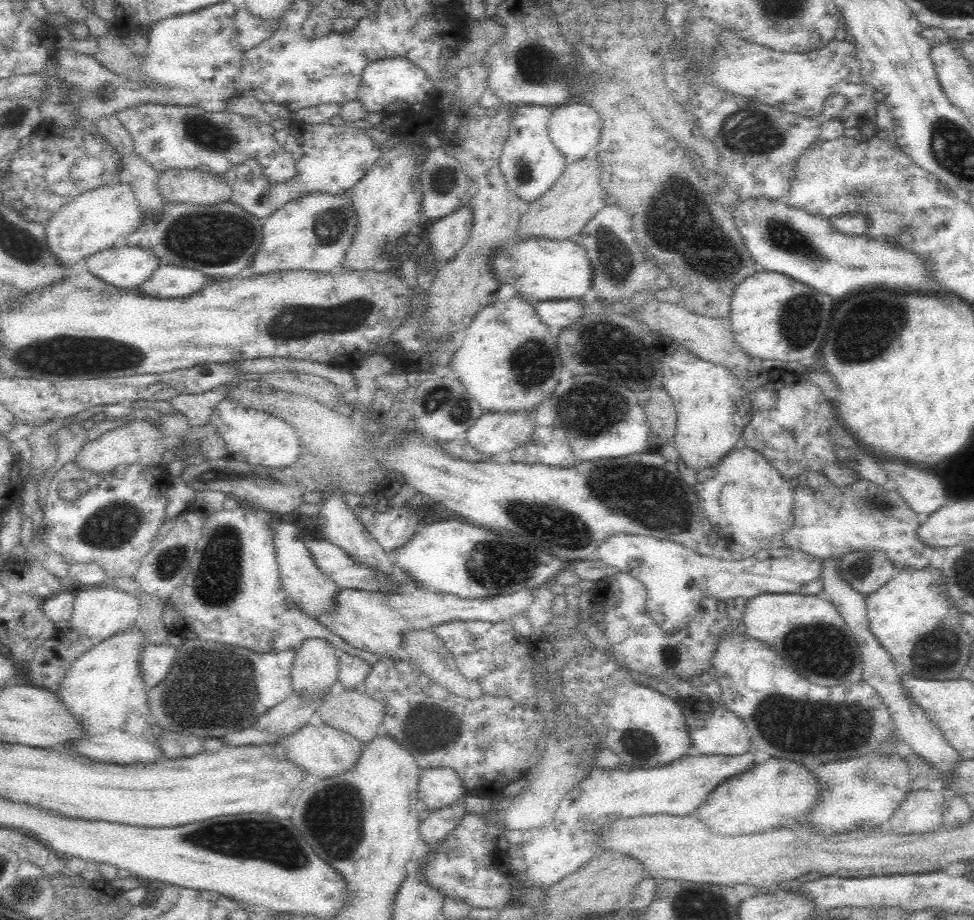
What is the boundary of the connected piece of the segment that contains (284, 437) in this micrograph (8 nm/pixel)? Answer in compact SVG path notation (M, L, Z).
M226 397L212 411L209 423L225 440L228 459L245 462L250 466L284 470L298 460L300 439L296 429L288 421L270 412L246 408Z

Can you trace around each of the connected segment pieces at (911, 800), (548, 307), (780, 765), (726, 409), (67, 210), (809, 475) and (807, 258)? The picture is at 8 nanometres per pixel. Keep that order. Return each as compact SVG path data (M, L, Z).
M939 787L910 791L892 818L882 824L892 834L922 834L943 824L943 808L948 794Z
M570 299L563 301L534 301L536 314L542 324L550 328L556 337L567 326L572 326L584 314L584 301Z
M772 758L762 763L756 763L752 768L748 768L742 774L732 776L728 782L720 784L706 800L706 804L700 806L700 816L712 824L712 828L720 828L720 832L732 832L732 836L744 834L754 834L754 832L764 832L768 828L782 826L784 820L796 818L798 822L804 822L804 816L812 810L820 796L820 787L817 778L811 773L811 770L800 768L797 762L792 760L782 760Z
M672 347L672 354L661 354L662 384L674 401L677 412L675 433L673 436L672 456L680 454L680 460L686 468L699 471L704 468L716 466L730 450L741 445L742 432L748 426L752 418L752 409L749 399L749 391L745 384L733 375L726 367L693 357L687 350L680 347Z
M117 180L108 188L100 186L100 190L92 189L92 192L80 194L48 219L45 224L47 247L62 267L71 269L90 255L114 247L120 238L130 236L138 228L140 220L142 212L136 204L131 186Z
M804 472L794 480L794 526L780 534L790 548L812 554L817 559L843 557L854 552L883 552L898 568L924 570L936 547L924 544L918 537L921 522L897 490L886 490L859 479L856 483L838 487L820 472Z
M740 198L738 204L732 202L726 207L736 220L736 226L744 236L756 264L766 270L786 274L816 292L828 294L836 302L844 302L854 294L876 288L936 296L942 294L940 286L936 286L933 267L927 258L916 256L904 248L896 248L884 238L842 234L829 219L790 208L783 200Z

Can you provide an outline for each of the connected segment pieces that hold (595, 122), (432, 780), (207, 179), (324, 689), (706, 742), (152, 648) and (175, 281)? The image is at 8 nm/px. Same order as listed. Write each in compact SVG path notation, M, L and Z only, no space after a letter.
M568 102L552 109L548 125L550 140L564 158L576 162L594 153L600 124L601 118L591 106Z
M447 766L423 769L417 784L420 803L426 804L430 812L450 806L467 795L460 775Z
M199 169L164 171L156 187L169 204L214 207L230 202L232 195L223 176L215 177Z
M308 638L298 647L291 670L293 694L325 700L338 685L339 652L328 640Z
M720 703L720 708L708 708L708 712L688 712L690 752L692 756L740 756L750 748L750 736L744 722Z
M169 642L144 645L141 648L139 665L148 691L168 676L168 671L176 656L174 648L176 647Z
M180 266L159 267L138 291L152 298L184 298L206 286L207 277L198 270Z

